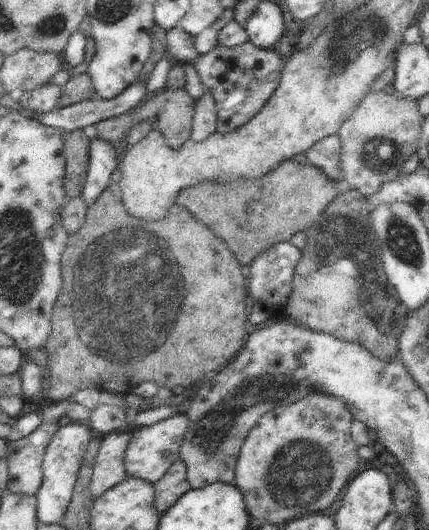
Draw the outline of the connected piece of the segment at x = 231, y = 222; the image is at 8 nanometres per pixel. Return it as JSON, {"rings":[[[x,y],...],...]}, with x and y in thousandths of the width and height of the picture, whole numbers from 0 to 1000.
{"rings":[[[662,302],[641,321],[604,340],[555,340],[534,347],[473,343],[431,355],[410,381],[441,394],[497,442],[508,442],[548,477],[562,502],[585,502],[620,468],[669,457],[688,442],[720,432],[802,351],[753,332],[716,308]]]}

